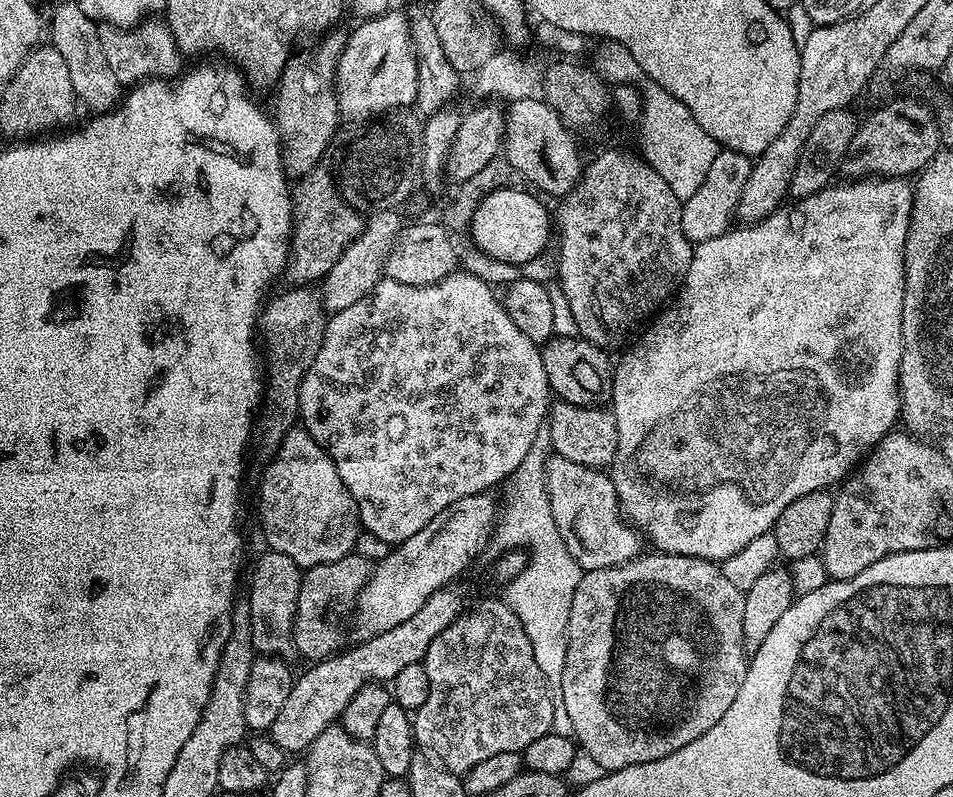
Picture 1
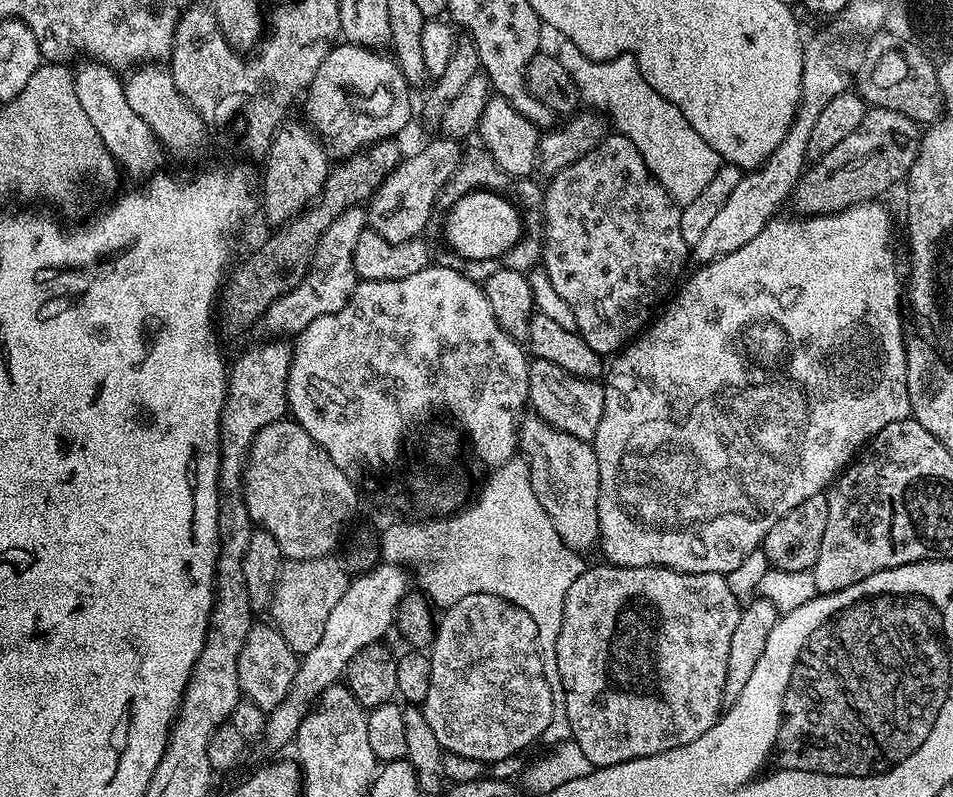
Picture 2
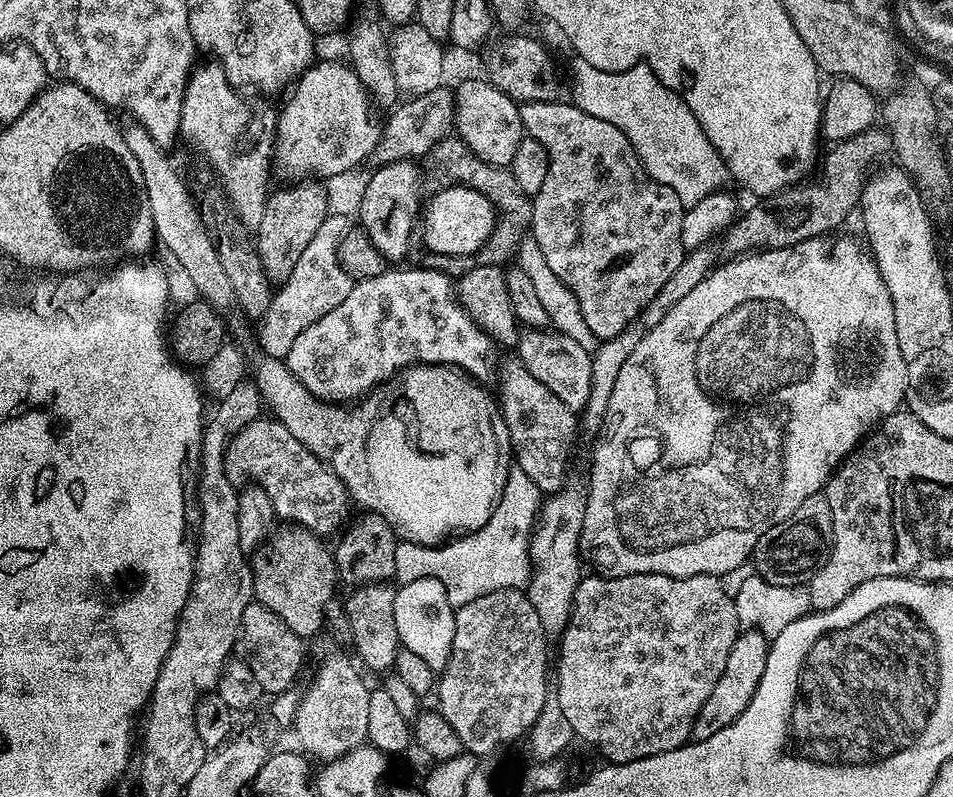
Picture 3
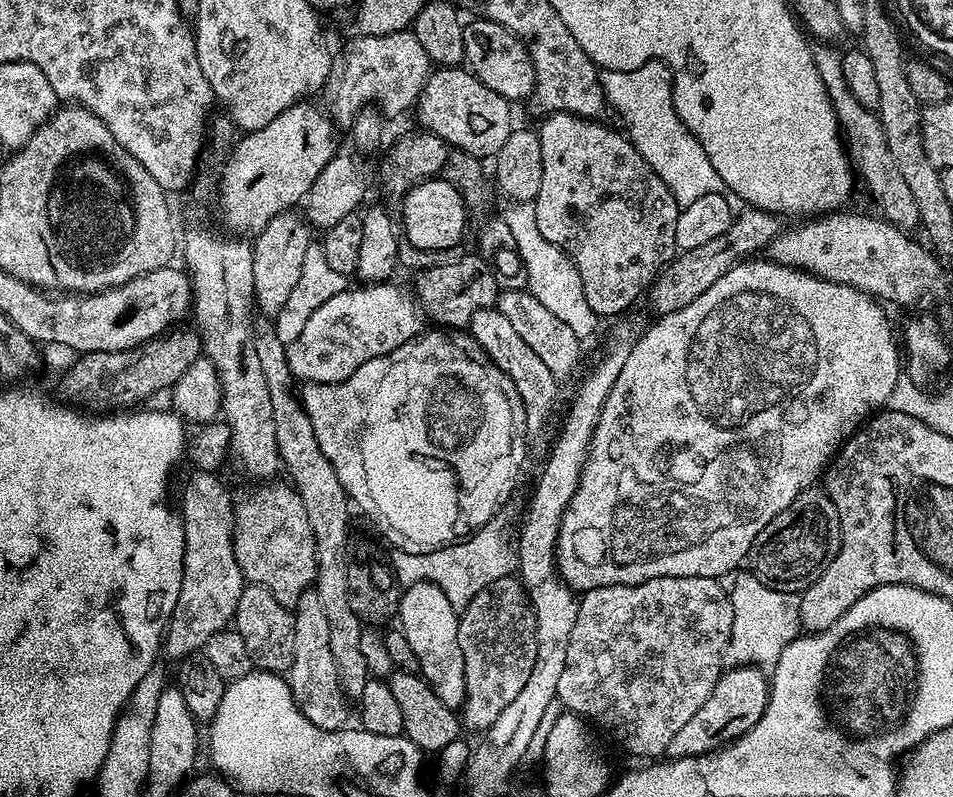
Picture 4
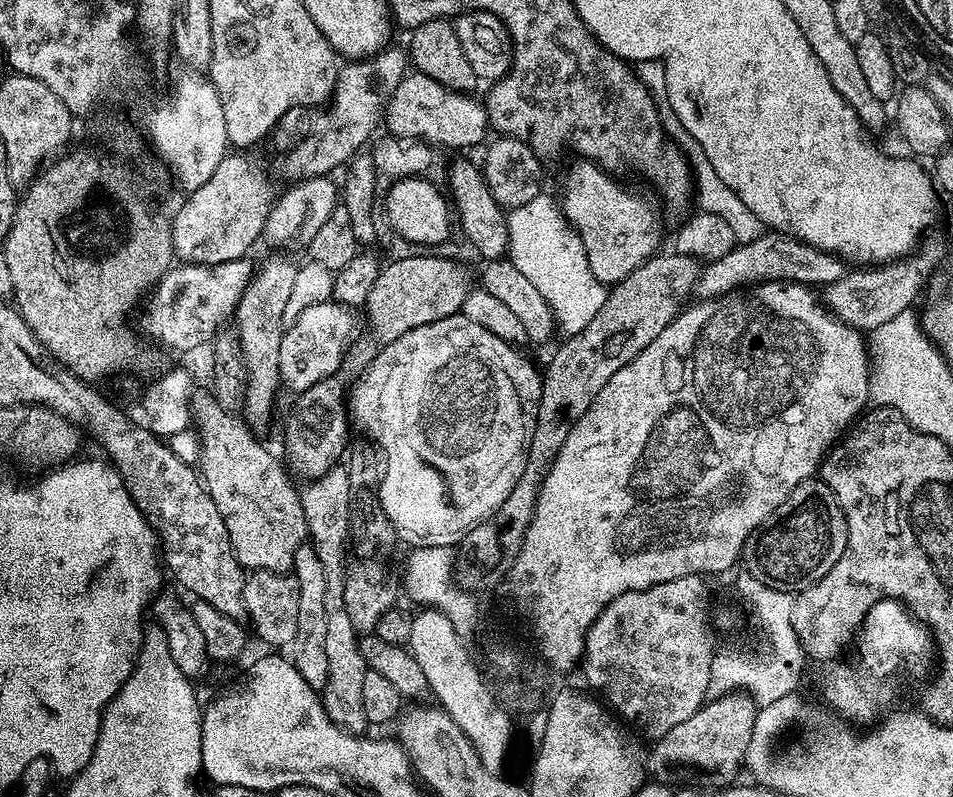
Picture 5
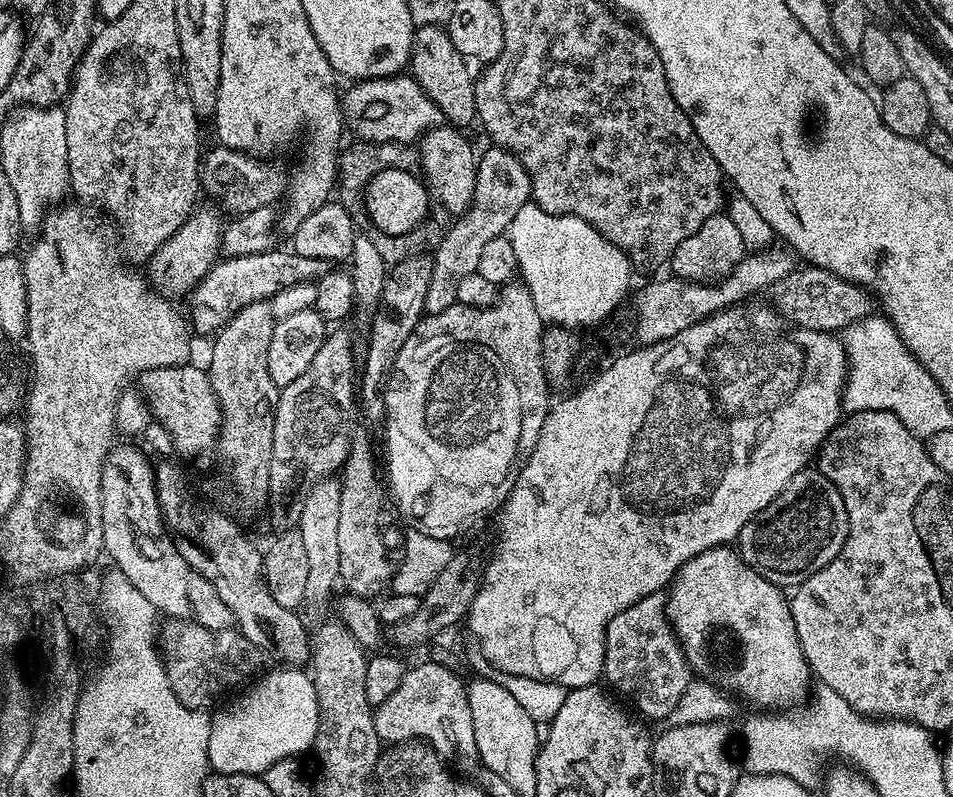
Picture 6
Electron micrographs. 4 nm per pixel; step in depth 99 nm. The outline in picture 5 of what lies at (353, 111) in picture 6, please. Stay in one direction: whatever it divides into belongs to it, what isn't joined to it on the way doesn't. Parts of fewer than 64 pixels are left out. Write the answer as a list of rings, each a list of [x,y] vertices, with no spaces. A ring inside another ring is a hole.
[[[412,70],[394,90],[382,120],[386,128],[388,124],[387,131],[393,137],[421,140],[432,146],[441,144],[444,148],[472,148],[475,144],[483,145],[490,133],[488,109],[484,107],[483,99],[476,98],[467,92],[456,92],[442,86],[434,78]]]

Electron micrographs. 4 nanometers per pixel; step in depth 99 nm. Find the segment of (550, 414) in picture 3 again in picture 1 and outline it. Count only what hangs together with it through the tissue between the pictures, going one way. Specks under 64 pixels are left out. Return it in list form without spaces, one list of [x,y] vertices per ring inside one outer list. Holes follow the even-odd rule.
[[[552,454],[544,461],[544,481],[550,498],[550,510],[554,514],[554,526],[558,526],[558,534],[562,534],[562,542],[566,542],[566,550],[570,550],[574,562],[578,562],[581,573],[613,568],[641,555],[641,533],[624,519],[614,482],[607,471],[587,468],[578,462],[572,462],[570,458]]]

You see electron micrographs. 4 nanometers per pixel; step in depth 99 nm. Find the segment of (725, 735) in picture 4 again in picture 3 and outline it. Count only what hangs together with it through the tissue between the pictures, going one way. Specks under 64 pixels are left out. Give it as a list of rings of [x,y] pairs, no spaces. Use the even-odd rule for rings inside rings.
[[[744,630],[739,633],[730,646],[730,658],[726,658],[726,670],[722,670],[722,678],[714,685],[714,690],[710,690],[710,698],[702,706],[702,710],[697,714],[695,722],[692,723],[692,735],[697,740],[710,738],[710,734],[718,734],[730,722],[750,706],[750,698],[754,698],[754,690],[758,682],[762,682],[762,670],[766,670],[766,658],[770,647],[769,637],[755,630]]]

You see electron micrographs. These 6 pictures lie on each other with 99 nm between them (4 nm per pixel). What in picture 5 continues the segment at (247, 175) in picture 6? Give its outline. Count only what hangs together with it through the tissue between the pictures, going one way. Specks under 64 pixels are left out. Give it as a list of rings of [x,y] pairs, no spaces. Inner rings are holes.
[[[385,46],[380,49],[379,52],[375,52],[373,56],[365,56],[363,58],[356,58],[353,59],[351,62],[345,63],[348,64],[339,69],[336,74],[336,85],[334,86],[334,90],[332,91],[332,98],[330,103],[327,106],[301,106],[298,108],[291,108],[290,110],[286,110],[286,114],[283,116],[283,118],[280,119],[279,124],[276,125],[274,129],[274,137],[276,136],[276,140],[278,143],[288,146],[291,144],[292,140],[300,140],[297,142],[296,145],[293,146],[292,149],[289,150],[288,156],[284,156],[281,158],[280,163],[276,166],[276,172],[275,175],[279,177],[281,176],[282,179],[288,180],[284,182],[295,182],[298,180],[309,180],[310,178],[314,178],[315,176],[328,176],[329,174],[332,174],[332,171],[335,170],[335,168],[343,169],[345,165],[349,163],[349,160],[352,159],[353,156],[361,149],[365,147],[364,144],[368,140],[368,135],[371,134],[372,131],[375,130],[376,127],[381,127],[382,124],[382,117],[384,115],[384,109],[388,106],[388,100],[392,95],[394,94],[394,90],[398,85],[400,85],[401,82],[403,82],[404,77],[406,73],[409,71],[410,68],[410,57],[405,51],[403,47],[400,48],[392,48],[393,46]]]

